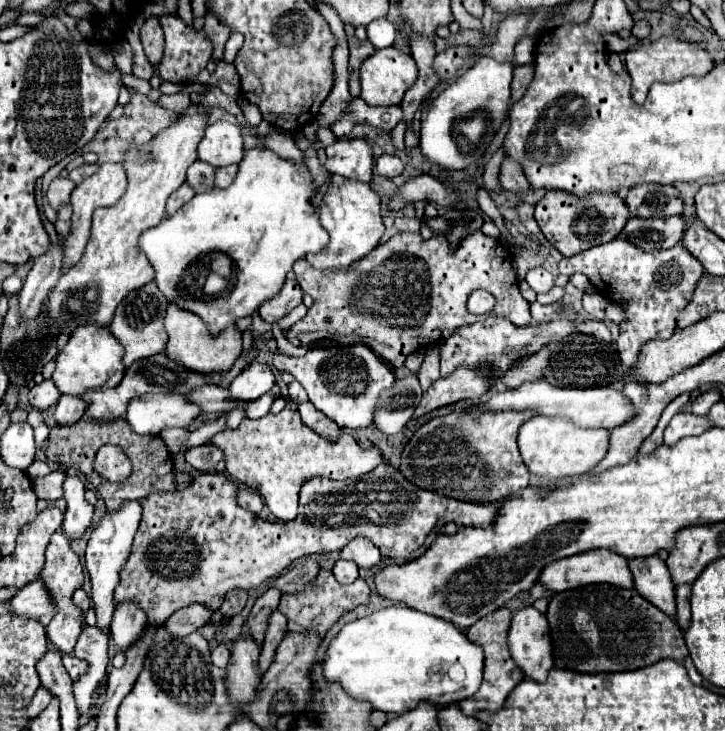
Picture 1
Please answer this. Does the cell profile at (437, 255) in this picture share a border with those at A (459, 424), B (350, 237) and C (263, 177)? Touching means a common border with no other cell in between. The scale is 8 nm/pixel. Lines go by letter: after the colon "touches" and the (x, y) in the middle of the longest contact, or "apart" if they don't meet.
A: apart
B: touches (338, 268)
C: touches (295, 261)

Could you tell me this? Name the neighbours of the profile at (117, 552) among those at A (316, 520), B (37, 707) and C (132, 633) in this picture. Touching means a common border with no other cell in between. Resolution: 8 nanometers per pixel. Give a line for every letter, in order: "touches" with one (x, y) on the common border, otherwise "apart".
A: touches (129, 553)
B: apart
C: touches (112, 616)

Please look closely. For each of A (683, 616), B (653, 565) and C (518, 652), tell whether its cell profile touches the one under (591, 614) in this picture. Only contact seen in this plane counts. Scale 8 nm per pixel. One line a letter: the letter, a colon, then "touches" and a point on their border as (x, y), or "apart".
A: touches (678, 625)
B: touches (653, 604)
C: touches (550, 638)

